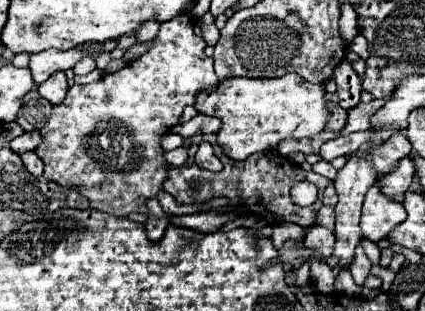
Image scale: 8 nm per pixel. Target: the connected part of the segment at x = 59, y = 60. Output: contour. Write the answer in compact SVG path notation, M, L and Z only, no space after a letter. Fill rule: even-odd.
M46 49L40 53L30 55L30 73L32 79L40 85L42 81L46 81L54 71L66 71L72 69L76 65L76 61L80 61L84 55L92 55L96 57L96 51L78 51L78 49L68 49L68 51L56 51L56 49Z

